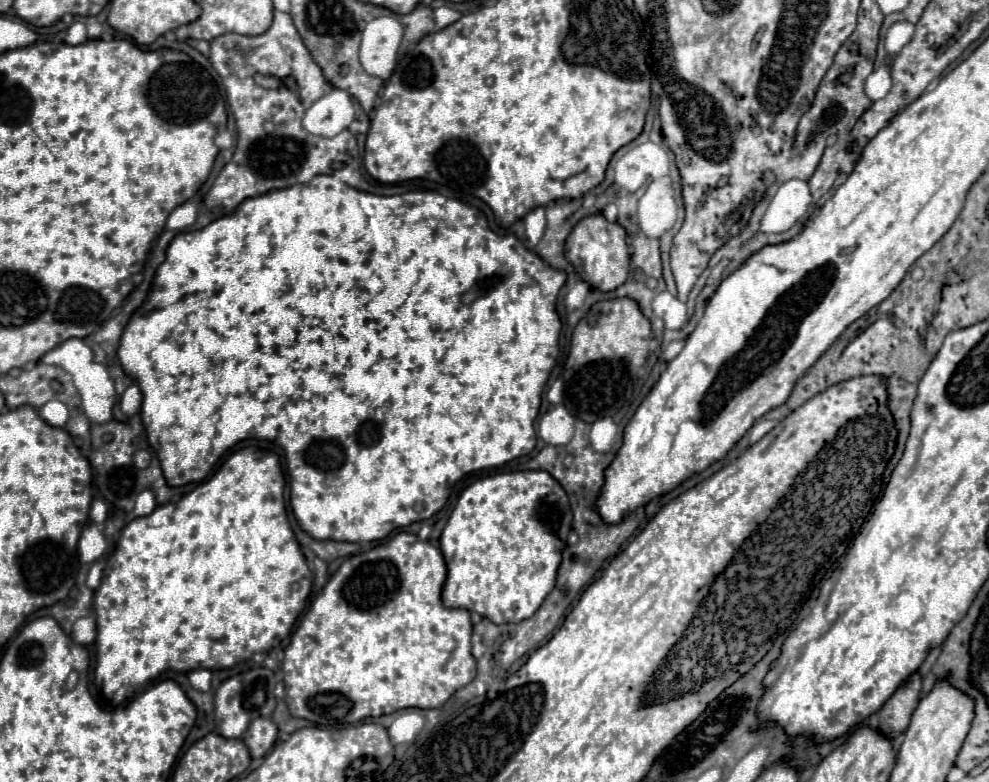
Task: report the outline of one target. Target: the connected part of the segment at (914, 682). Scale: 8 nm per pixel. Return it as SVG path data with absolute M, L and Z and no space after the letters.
M915 671L883 705L879 729L891 737L897 737L909 725L909 719L919 703L923 677Z

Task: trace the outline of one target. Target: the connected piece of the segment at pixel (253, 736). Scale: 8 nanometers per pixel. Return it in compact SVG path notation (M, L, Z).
M257 717L251 721L247 733L243 733L243 743L249 747L251 757L259 759L267 755L267 751L275 745L277 741L277 725L269 717Z

